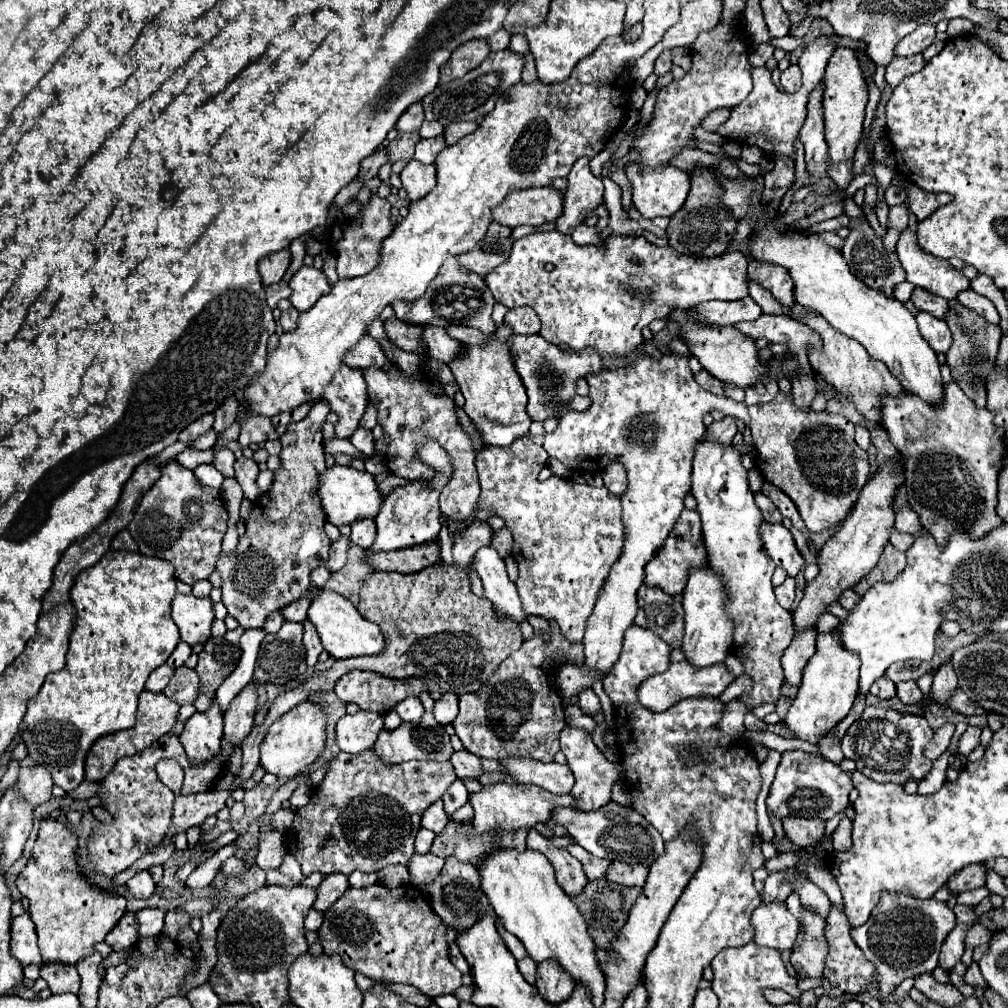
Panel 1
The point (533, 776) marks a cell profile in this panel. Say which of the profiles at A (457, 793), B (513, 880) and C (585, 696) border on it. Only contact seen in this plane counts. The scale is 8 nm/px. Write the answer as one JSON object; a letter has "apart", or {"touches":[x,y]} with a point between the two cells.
{"A":"apart","B":"apart","C":"apart"}

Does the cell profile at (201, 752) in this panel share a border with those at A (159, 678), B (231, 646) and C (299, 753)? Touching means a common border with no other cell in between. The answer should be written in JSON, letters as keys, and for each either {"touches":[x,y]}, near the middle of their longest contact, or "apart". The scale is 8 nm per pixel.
{"A":"apart","B":{"touches":[208,709]},"C":"apart"}

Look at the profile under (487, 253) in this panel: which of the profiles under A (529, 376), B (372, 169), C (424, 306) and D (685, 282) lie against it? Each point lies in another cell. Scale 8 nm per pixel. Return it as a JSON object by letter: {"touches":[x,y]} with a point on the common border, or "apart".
{"A":"apart","B":"apart","C":{"touches":[468,270]},"D":{"touches":[503,262]}}

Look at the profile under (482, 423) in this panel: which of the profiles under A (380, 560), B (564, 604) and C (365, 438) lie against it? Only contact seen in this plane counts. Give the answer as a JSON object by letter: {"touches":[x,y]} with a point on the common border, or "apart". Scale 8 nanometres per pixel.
{"A":"apart","B":{"touches":[504,446]},"C":"apart"}

